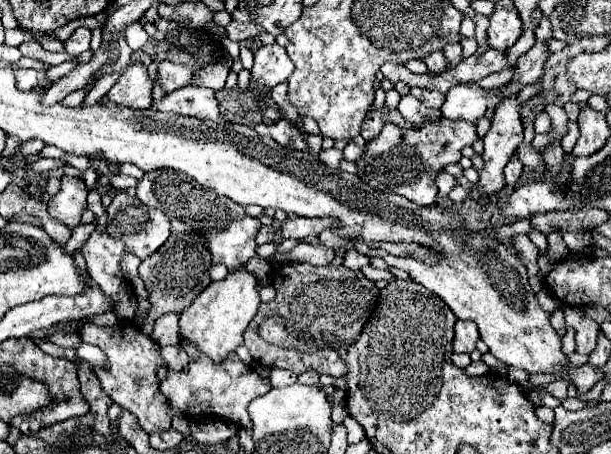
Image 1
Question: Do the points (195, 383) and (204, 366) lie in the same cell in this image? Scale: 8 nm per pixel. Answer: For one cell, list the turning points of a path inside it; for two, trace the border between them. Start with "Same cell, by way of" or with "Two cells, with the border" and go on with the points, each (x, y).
Same cell, by way of (201, 375)

